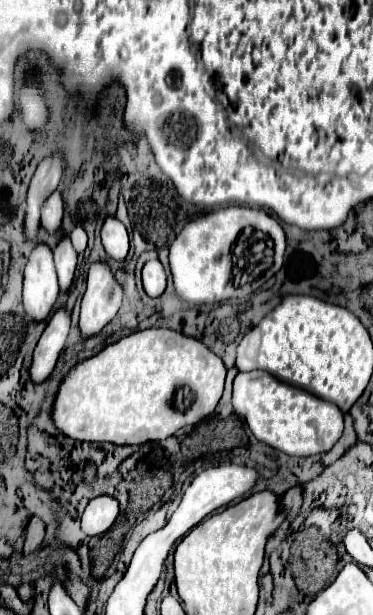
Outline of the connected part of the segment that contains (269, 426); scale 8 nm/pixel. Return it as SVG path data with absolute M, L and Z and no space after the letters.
M249 371L239 373L233 381L233 407L239 417L245 419L251 433L271 445L273 449L279 449L287 455L317 455L327 449L331 449L341 433L343 433L343 413L337 405L331 405L329 401L323 401L319 397L313 397L305 389L297 389L295 385L285 385L283 381L277 381L277 377L271 377L267 371Z

